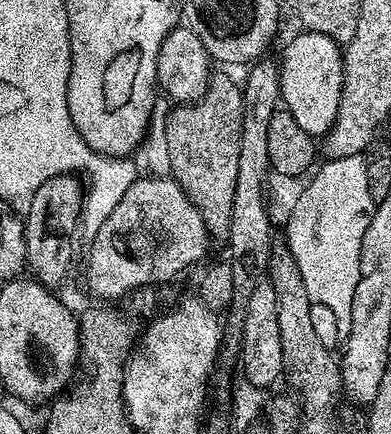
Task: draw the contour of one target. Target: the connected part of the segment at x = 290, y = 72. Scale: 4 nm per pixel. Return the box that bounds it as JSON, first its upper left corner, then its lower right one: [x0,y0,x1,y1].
[279,30,342,138]

